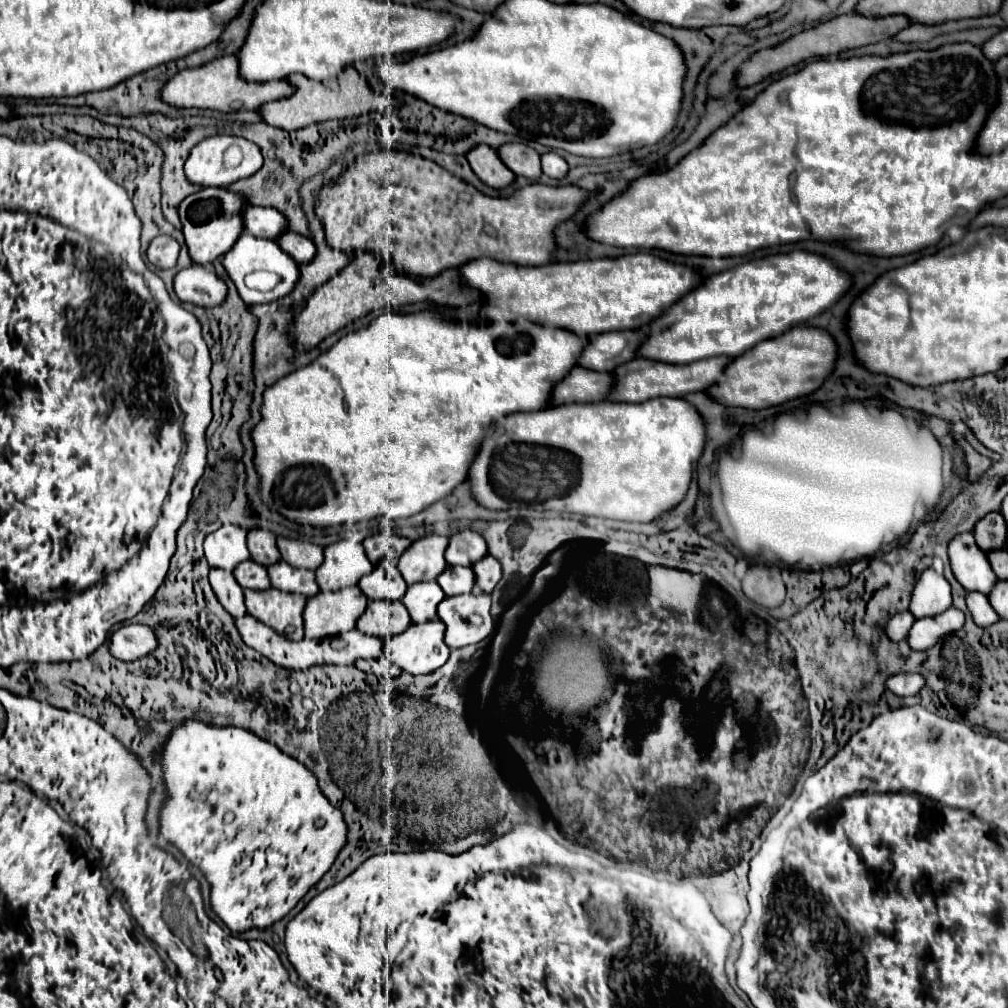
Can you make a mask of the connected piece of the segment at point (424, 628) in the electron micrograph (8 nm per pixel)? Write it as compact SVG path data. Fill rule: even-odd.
M431 619L431 623L411 625L403 635L385 641L385 651L391 661L405 673L423 675L441 667L449 659L449 647L443 641L441 619Z

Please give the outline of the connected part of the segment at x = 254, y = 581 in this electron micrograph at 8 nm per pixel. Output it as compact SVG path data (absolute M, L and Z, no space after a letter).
M247 559L243 563L239 563L239 567L235 567L233 571L237 583L241 587L249 587L249 589L269 589L271 587L271 579L267 575L267 567L259 567L259 563L255 563L253 559Z

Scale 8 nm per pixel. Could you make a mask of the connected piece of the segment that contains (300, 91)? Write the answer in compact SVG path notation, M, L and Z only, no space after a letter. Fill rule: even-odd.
M345 71L345 75L341 77L337 89L331 87L329 83L323 81L313 81L307 79L305 75L289 75L289 81L297 87L297 91L287 97L287 99L279 99L273 103L265 103L261 107L261 115L263 119L273 125L273 127L281 127L281 129L301 129L307 127L311 123L321 123L321 121L329 121L329 119L345 119L345 117L357 117L361 115L363 107L371 107L377 105L373 99L377 99L377 93L371 91L369 85L363 85L365 81L361 81L361 73L359 71ZM361 89L367 89L365 93L361 93Z

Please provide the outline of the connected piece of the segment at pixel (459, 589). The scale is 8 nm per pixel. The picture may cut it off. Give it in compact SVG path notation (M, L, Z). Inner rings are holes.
M447 565L447 571L443 571L443 575L439 575L437 583L441 585L441 589L445 591L447 597L469 593L473 589L473 571L471 571L471 567Z

